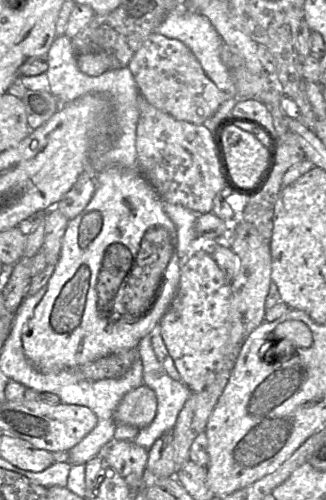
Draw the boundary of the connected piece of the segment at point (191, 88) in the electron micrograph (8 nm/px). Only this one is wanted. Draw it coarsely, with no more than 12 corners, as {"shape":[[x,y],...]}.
{"shape":[[151,34],[127,67],[140,95],[207,124],[226,100],[191,50]]}

